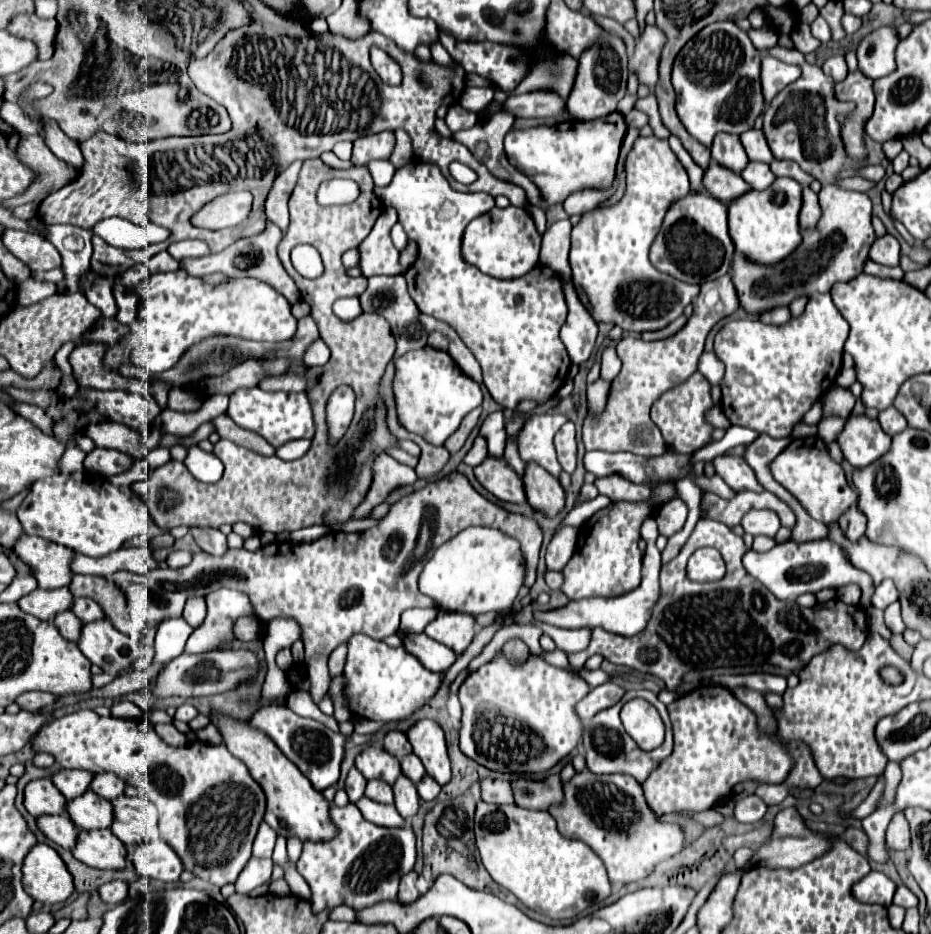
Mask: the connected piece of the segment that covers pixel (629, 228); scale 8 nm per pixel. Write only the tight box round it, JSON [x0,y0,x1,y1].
[570,136,698,332]

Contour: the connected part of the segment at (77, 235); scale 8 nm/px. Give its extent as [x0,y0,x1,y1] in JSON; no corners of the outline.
[30,220,92,293]

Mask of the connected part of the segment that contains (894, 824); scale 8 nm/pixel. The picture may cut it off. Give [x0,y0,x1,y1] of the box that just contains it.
[886,812,910,850]

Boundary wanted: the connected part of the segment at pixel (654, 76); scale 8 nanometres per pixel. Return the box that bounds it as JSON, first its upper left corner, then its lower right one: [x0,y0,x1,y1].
[630,26,666,88]

